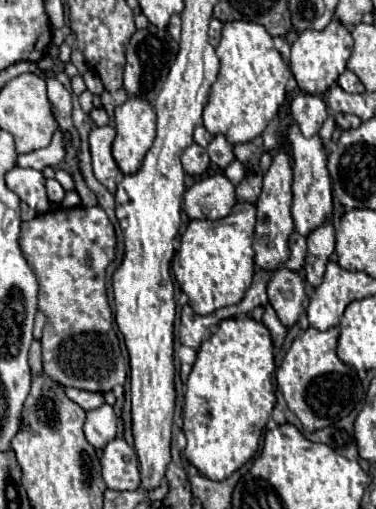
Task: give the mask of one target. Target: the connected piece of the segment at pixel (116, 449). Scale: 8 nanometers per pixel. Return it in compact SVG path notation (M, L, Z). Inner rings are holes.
M113 439L103 449L103 479L107 489L113 491L137 491L141 485L139 463L135 449L127 445L125 439Z

